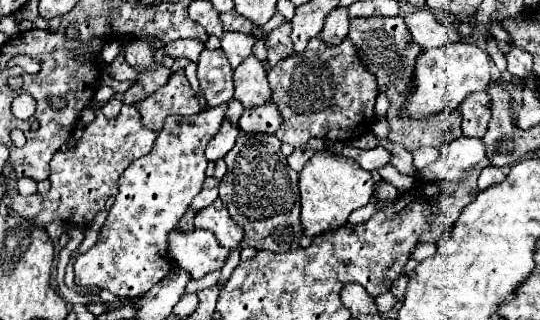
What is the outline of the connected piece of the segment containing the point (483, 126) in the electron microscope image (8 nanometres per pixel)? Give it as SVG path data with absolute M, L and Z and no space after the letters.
M486 92L470 93L462 105L462 131L466 137L484 137L490 121L490 96Z

